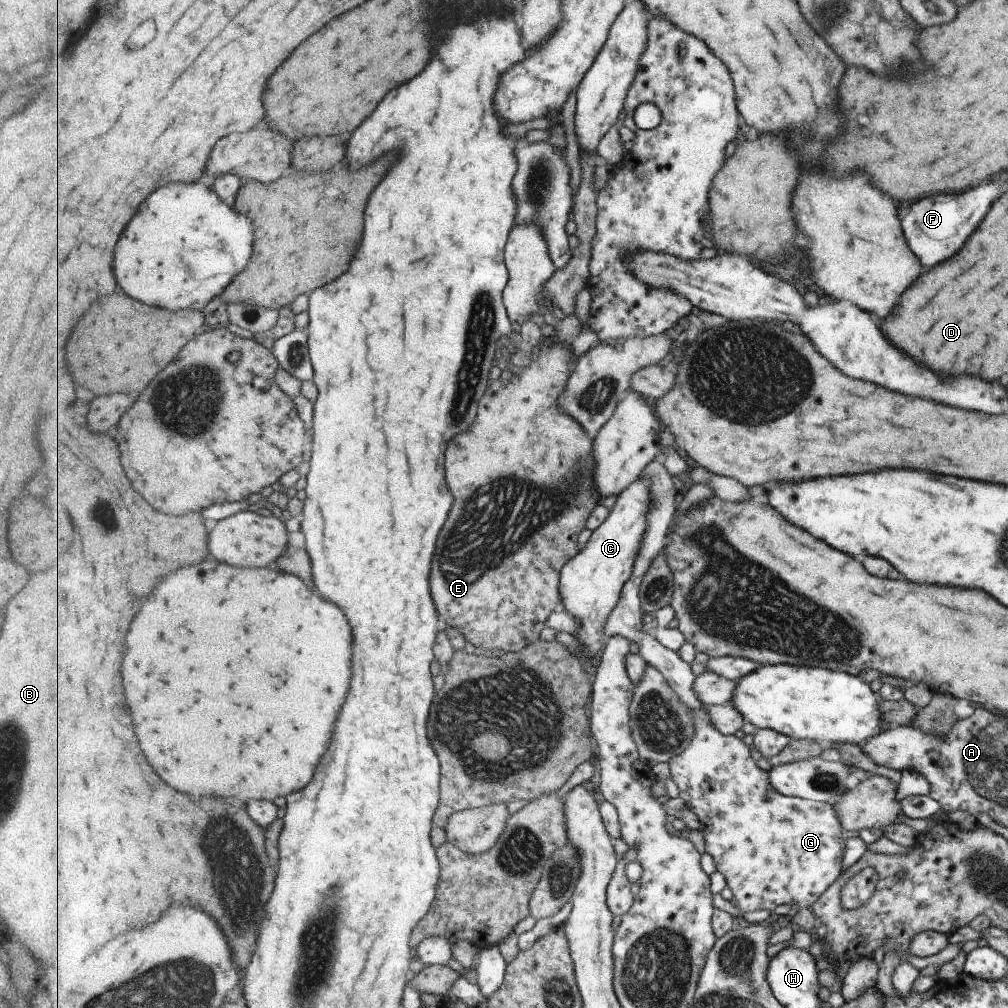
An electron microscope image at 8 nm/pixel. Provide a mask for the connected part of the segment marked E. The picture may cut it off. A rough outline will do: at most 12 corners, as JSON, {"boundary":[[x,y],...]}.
{"boundary":[[543,337],[447,454],[439,614],[539,641],[599,505]]}

